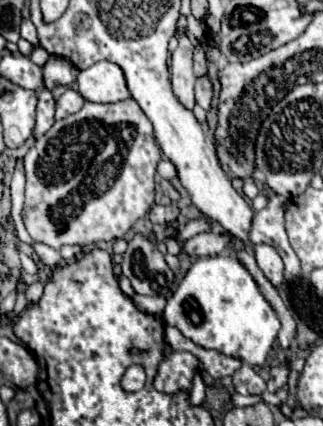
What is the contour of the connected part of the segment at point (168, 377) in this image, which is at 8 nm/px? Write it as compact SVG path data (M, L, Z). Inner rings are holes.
M170 352L164 356L158 376L154 378L154 388L160 392L178 392L192 388L192 374L198 360L192 352Z

